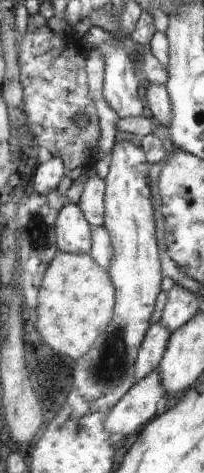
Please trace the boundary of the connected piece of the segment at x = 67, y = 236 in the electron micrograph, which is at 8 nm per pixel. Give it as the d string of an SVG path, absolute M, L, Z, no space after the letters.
M67 202L55 219L57 248L61 252L89 253L91 228L85 213L77 203Z

